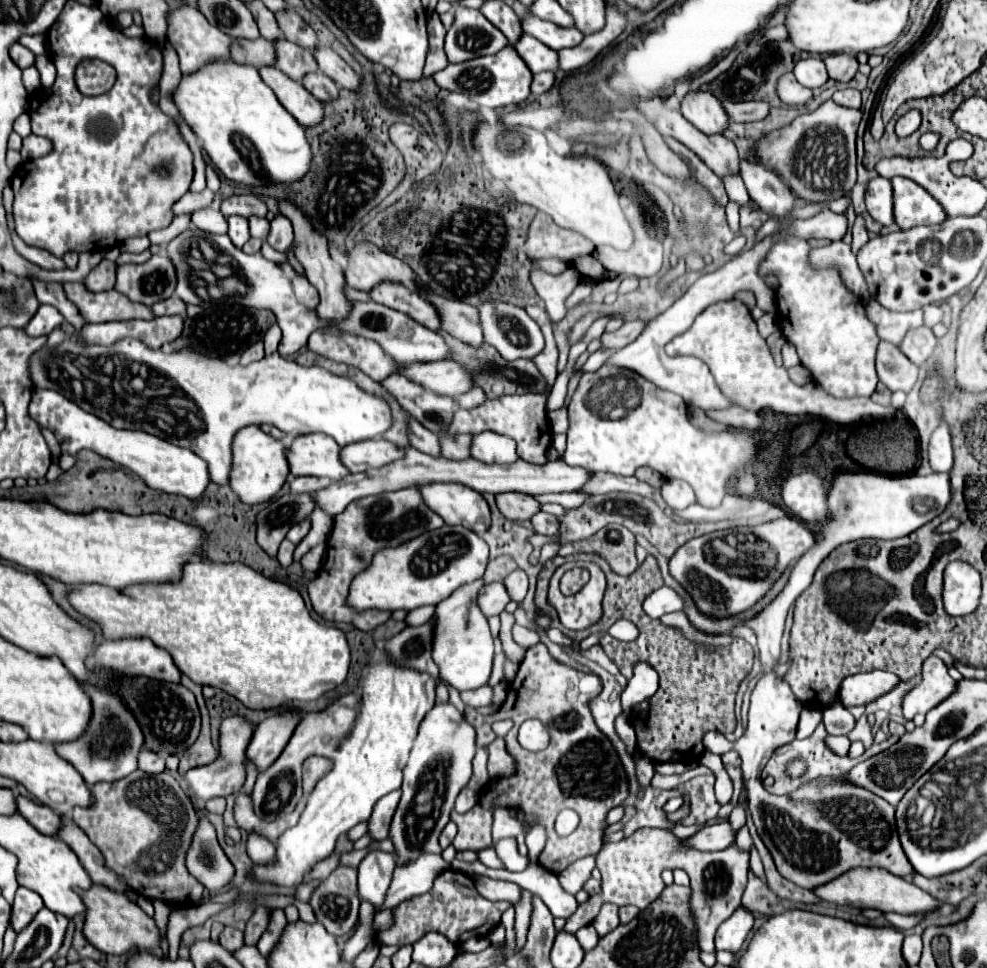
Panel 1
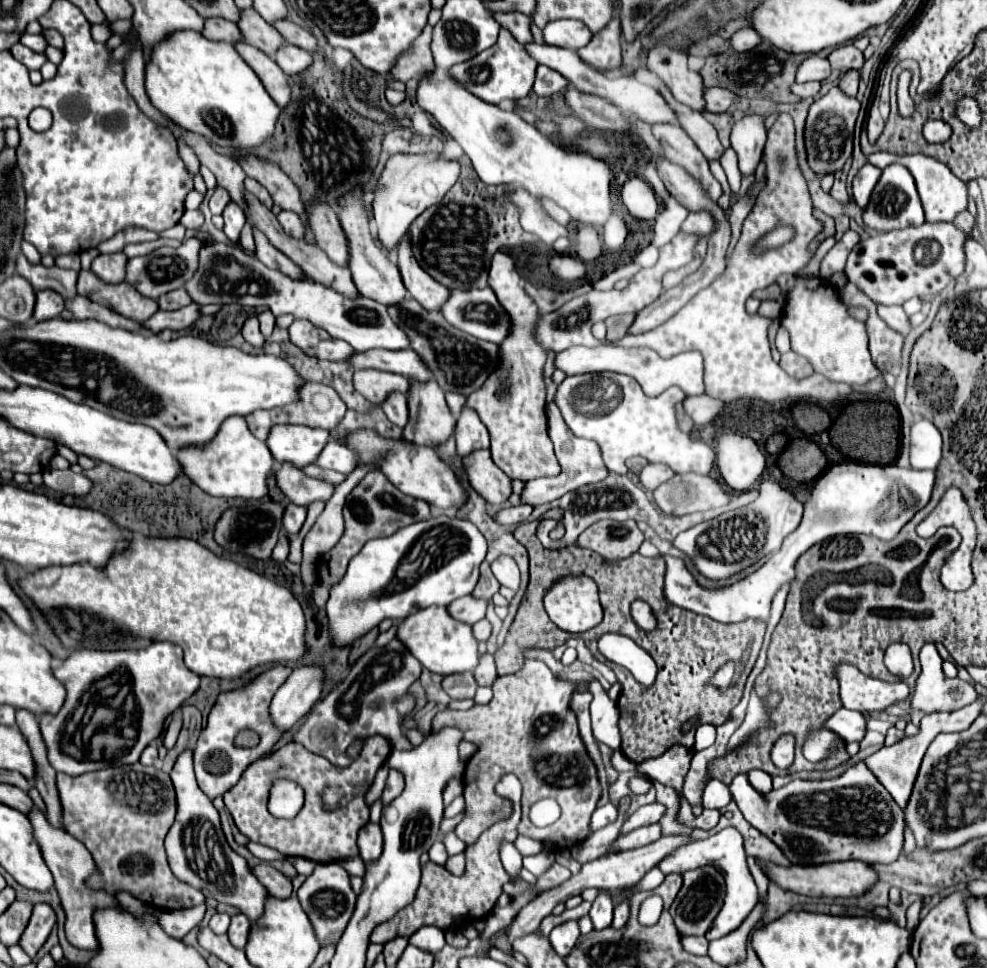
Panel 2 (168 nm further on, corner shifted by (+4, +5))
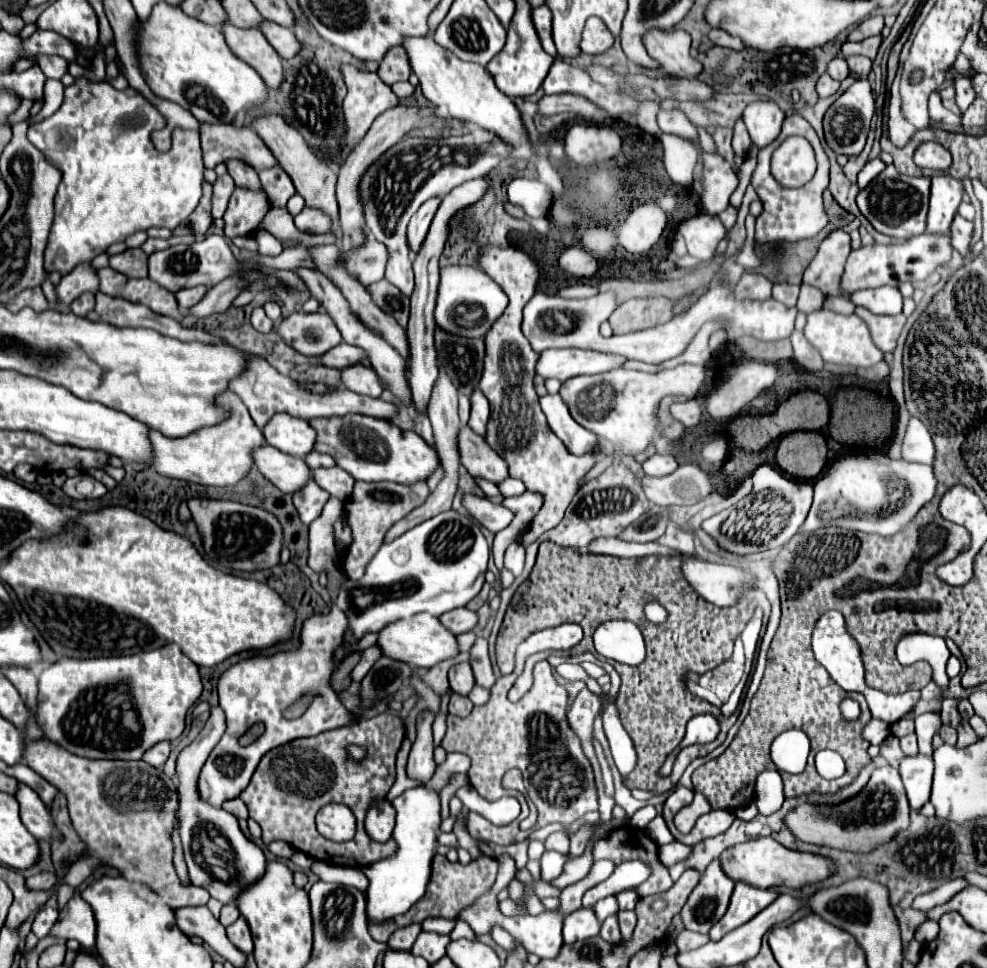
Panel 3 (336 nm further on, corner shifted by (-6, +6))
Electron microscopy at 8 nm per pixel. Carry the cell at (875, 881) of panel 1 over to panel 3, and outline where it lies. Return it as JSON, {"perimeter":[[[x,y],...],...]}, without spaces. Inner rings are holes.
{"perimeter":[[[756,838],[756,840],[748,840],[732,848],[726,848],[720,854],[720,866],[722,866],[722,872],[728,874],[728,878],[732,878],[734,882],[746,882],[758,888],[774,888],[774,886],[800,888],[804,884],[824,880],[834,872],[834,866],[832,862],[828,862],[828,858],[810,854],[810,852],[790,850],[780,842],[776,842],[774,838]]]}

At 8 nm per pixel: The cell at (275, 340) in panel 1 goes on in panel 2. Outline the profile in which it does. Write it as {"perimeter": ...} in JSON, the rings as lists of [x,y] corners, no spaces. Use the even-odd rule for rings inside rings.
{"perimeter":[[[264,311],[264,313],[258,315],[258,321],[260,321],[262,335],[268,339],[272,335],[272,329],[274,329],[274,315],[270,311]]]}

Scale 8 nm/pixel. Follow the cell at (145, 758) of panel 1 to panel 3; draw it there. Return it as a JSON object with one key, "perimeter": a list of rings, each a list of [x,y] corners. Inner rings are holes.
{"perimeter":[[[164,740],[164,742],[158,742],[158,744],[154,744],[152,748],[148,748],[148,750],[144,752],[142,760],[148,762],[150,766],[154,766],[154,768],[162,768],[164,762],[168,760],[168,756],[170,756],[170,742]]]}

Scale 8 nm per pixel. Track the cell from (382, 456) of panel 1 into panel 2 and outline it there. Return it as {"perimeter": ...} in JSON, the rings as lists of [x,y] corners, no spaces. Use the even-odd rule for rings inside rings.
{"perimeter":[[[330,439],[328,445],[324,447],[322,455],[320,455],[320,461],[316,465],[348,475],[348,473],[352,473],[356,469],[358,461],[360,461],[360,457],[358,457],[356,449],[350,449],[346,443]]]}

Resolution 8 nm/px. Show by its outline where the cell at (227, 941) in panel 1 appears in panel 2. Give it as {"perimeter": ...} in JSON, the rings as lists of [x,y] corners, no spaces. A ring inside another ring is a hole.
{"perimeter":[[[216,913],[216,915],[212,915],[212,919],[210,919],[210,929],[214,931],[214,933],[226,933],[228,931],[228,927],[230,927],[230,917],[226,915],[226,913]]]}

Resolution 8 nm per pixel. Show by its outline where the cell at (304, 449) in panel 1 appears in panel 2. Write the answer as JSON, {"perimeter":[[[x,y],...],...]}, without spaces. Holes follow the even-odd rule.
{"perimeter":[[[306,425],[274,427],[274,431],[270,431],[270,439],[266,441],[270,453],[278,463],[292,463],[300,469],[316,463],[326,443],[328,431],[312,429]]]}

